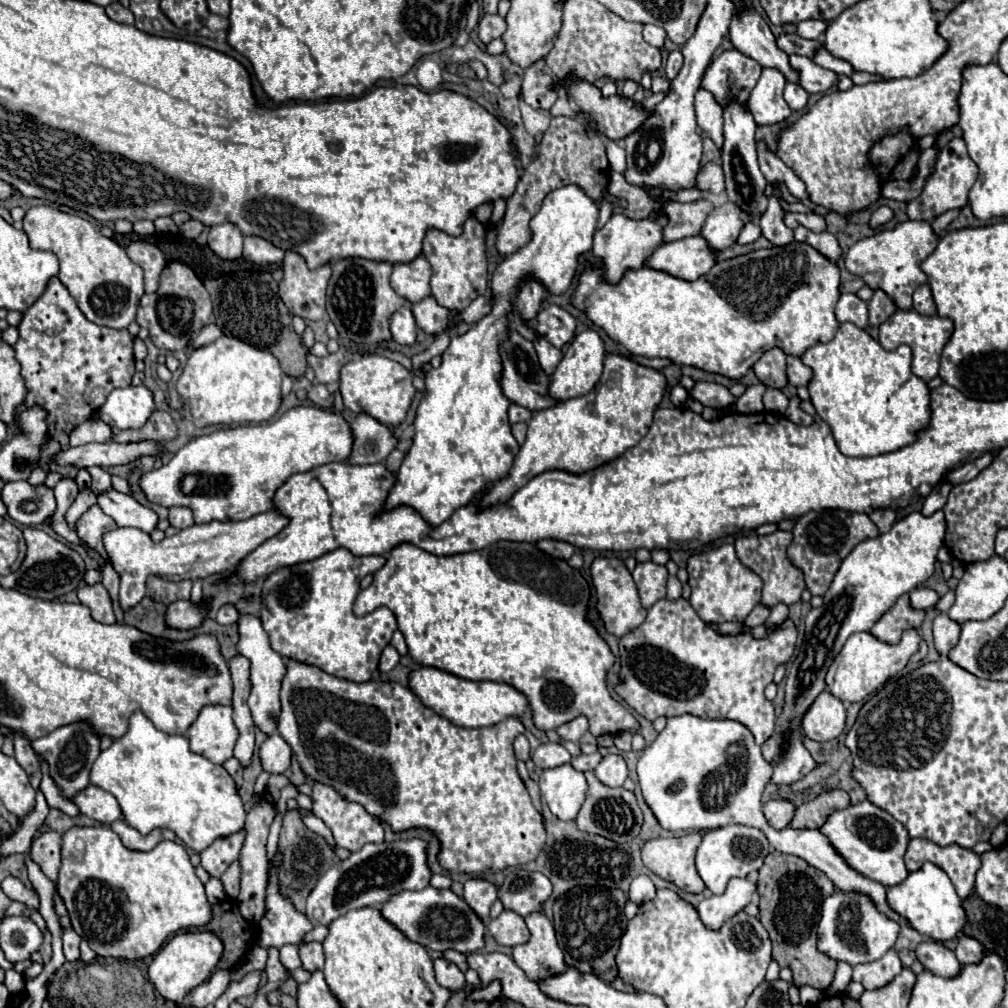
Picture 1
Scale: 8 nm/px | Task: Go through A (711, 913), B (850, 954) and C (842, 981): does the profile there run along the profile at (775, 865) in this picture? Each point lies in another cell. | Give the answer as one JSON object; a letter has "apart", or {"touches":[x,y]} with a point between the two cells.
{"A":{"touches":[757,887]},"B":{"touches":[817,929]},"C":{"touches":[833,976]}}

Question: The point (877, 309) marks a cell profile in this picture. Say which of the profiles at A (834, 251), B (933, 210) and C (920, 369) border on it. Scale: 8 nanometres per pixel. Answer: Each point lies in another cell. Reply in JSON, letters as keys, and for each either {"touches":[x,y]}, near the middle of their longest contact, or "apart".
{"A":"apart","B":"apart","C":{"touches":[887,318]}}

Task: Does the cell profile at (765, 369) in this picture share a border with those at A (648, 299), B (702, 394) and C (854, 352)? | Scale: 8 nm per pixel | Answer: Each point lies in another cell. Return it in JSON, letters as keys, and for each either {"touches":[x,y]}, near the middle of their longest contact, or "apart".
{"A":{"touches":[767,351]},"B":"apart","C":"apart"}

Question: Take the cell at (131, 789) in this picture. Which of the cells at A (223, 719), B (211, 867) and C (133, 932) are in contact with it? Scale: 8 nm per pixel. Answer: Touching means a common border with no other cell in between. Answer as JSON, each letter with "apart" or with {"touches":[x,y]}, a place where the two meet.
{"A":{"touches":[199,753]},"B":{"touches":[221,837]},"C":{"touches":[183,844]}}

